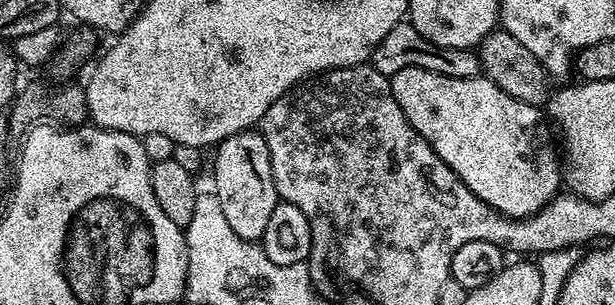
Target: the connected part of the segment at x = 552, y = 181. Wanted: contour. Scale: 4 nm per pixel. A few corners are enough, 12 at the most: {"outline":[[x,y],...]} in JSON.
{"outline":[[398,69],[406,121],[486,205],[562,187],[540,107],[480,75]]}

